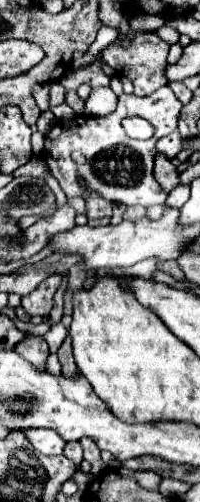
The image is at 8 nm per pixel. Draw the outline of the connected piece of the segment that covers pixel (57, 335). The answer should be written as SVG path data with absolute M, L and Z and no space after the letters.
M56 323L56 325L50 327L50 331L44 335L44 339L46 339L48 345L50 345L50 353L56 353L56 351L58 351L58 347L60 347L62 341L66 339L66 335L68 335L68 329L66 329L62 323Z

